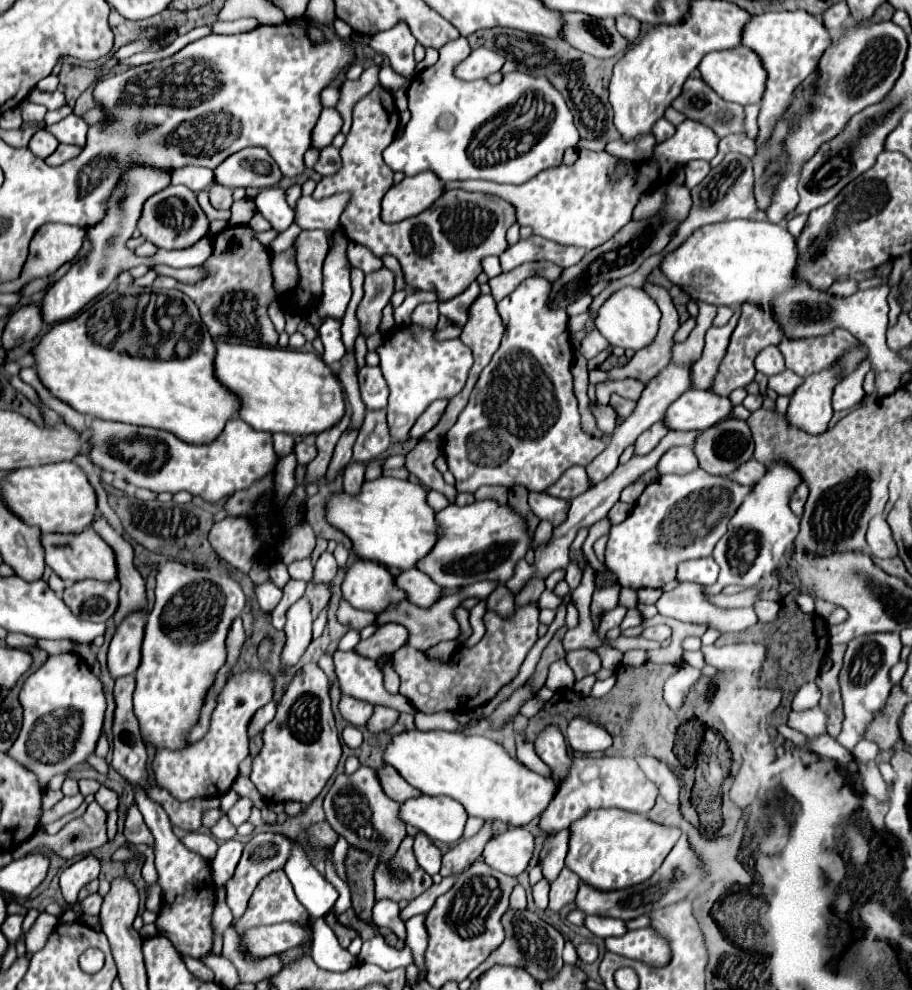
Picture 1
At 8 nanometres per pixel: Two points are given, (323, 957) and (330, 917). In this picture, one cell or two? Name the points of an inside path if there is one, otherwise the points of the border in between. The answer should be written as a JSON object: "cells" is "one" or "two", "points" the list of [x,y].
{"cells":"two","points":[[324,918],[327,925],[337,935],[340,945],[345,949],[348,948]]}

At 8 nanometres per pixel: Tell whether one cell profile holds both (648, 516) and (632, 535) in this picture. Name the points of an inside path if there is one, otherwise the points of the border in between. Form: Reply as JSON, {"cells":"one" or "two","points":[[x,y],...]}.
{"cells":"one","points":[[633,520]]}

